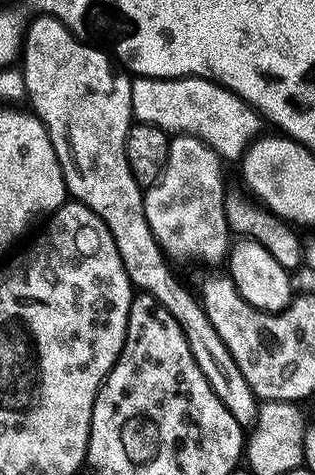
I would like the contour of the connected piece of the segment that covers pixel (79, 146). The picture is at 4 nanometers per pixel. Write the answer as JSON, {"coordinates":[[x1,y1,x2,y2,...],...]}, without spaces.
{"coordinates":[[36,16,26,31,21,72,32,110,48,129,68,196,87,205,111,229,134,288,149,294,179,322,196,364,207,377,228,412,246,431,258,421,260,400,247,384,231,351,206,316,200,300,178,281,167,265,168,258,151,233,147,221,144,188,136,181,127,155,128,136,135,125,132,107,133,81,116,73,108,52,70,33,62,22]]}

